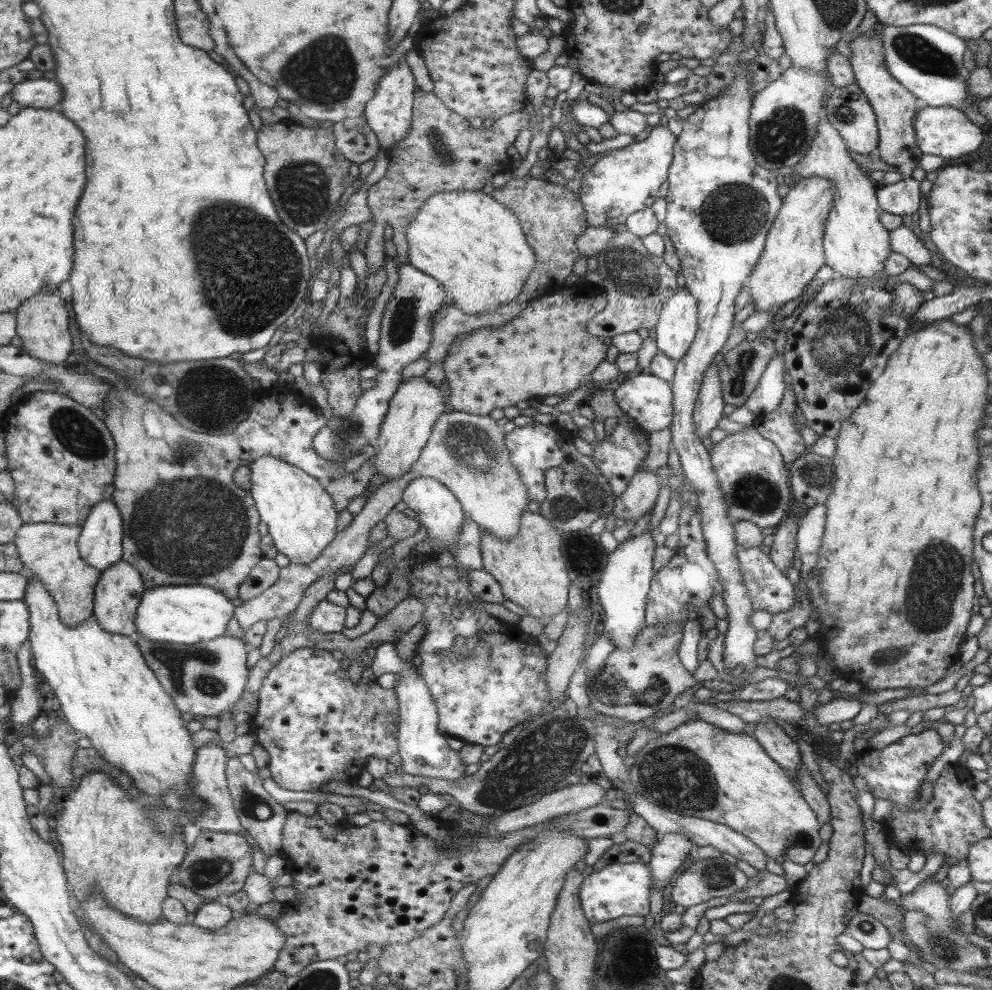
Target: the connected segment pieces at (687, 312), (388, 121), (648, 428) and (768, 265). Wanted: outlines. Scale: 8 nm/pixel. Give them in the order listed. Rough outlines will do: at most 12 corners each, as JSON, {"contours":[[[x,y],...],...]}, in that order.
{"contours":[[[667,298],[655,326],[658,352],[679,360],[697,334],[698,300]],[[409,66],[387,67],[366,102],[367,126],[386,155],[413,122]],[[639,373],[614,391],[647,433],[668,428],[671,385]],[[835,184],[785,194],[747,281],[756,312],[800,296],[825,265]]]}

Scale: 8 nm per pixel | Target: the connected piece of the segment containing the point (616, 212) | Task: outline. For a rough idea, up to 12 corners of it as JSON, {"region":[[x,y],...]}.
{"region":[[675,138],[605,151],[580,180],[587,226],[618,232],[650,208]]}

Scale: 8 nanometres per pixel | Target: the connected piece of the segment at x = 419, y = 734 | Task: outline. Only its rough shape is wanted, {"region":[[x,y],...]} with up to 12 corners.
{"region":[[397,640],[379,643],[375,678],[396,688],[399,769],[457,782],[465,766],[437,734],[436,705]]}

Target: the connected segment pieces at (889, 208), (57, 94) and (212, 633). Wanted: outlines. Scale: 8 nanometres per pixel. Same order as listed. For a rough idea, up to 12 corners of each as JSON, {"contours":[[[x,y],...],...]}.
{"contours":[[[905,177],[881,185],[881,212],[901,217],[917,212],[919,181]],[[26,79],[7,95],[22,108],[53,108],[63,100],[57,80]],[[206,585],[144,589],[135,636],[219,638],[233,606]]]}

